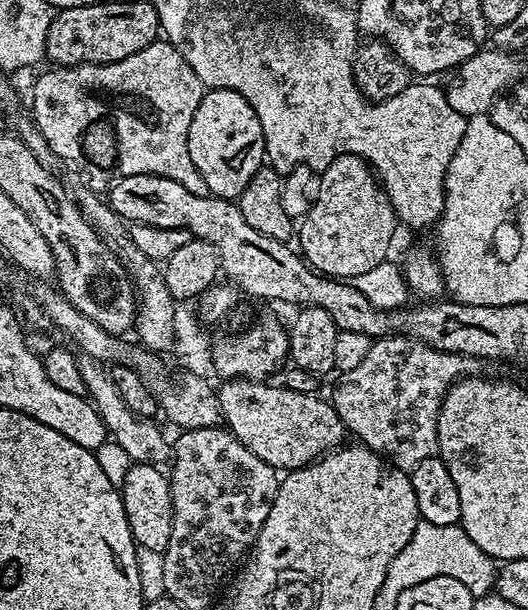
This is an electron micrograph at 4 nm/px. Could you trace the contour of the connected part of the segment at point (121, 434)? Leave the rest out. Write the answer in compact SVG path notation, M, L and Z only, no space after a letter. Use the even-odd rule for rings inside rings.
M81 354L77 356L77 365L79 366L79 375L83 377L83 386L88 399L103 418L106 433L111 437L111 440L127 450L132 463L164 465L164 460L166 459L166 463L170 459L171 444L170 441L165 441L160 426L153 424L157 422L144 416L136 416L132 412L127 406L127 402L123 402L123 397L120 396L112 375L106 371L101 362Z

